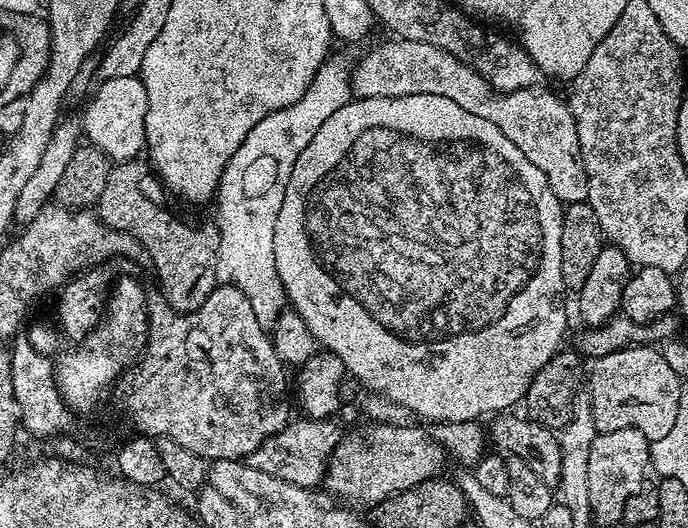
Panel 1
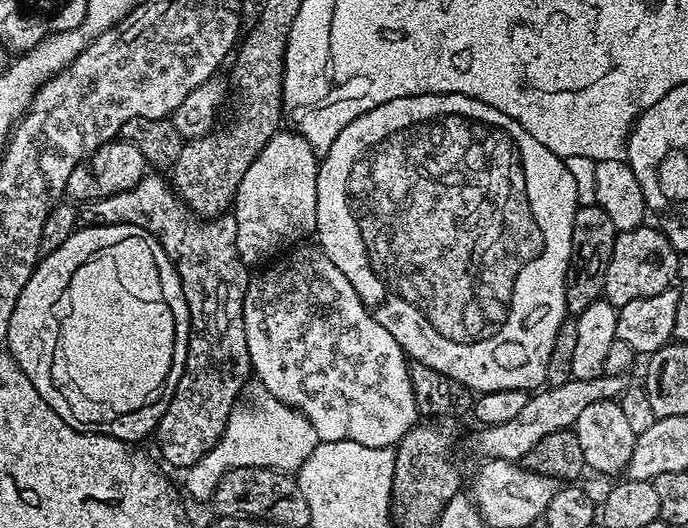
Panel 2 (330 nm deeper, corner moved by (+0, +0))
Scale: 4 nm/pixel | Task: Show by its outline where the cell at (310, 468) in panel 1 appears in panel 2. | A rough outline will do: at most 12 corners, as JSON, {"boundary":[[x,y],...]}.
{"boundary":[[601,374],[541,387],[510,422],[479,429],[481,457],[523,461],[546,434],[572,428],[628,378]]}

